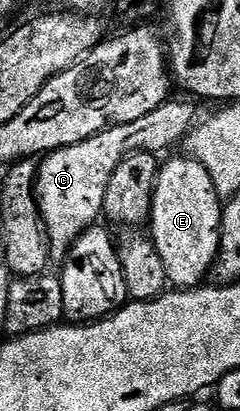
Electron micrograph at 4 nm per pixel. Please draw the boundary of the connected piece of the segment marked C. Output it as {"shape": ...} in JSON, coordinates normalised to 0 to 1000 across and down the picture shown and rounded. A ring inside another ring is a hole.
{"shape":[[[713,243],[588,292],[471,307],[333,350],[225,365],[158,394],[158,438],[142,445],[142,472],[158,482],[175,540],[192,547],[208,613],[229,630],[271,630],[317,582],[429,528],[433,477],[450,467],[467,418],[483,418],[483,409],[538,375],[679,370],[675,365],[708,365],[738,345],[746,353],[771,338],[833,287],[833,275],[804,258],[813,251],[792,248]]]}

